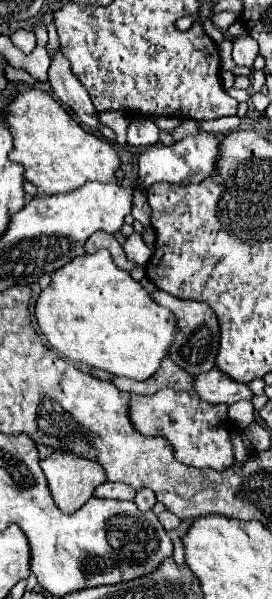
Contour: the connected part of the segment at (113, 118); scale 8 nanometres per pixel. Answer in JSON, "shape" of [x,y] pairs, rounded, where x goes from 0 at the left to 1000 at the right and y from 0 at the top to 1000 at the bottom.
{"shape":[[[397,185],[368,189],[364,199],[379,209],[408,214],[423,220],[430,239],[456,250],[467,250],[463,222],[482,199],[460,194],[471,192],[438,185]]]}

